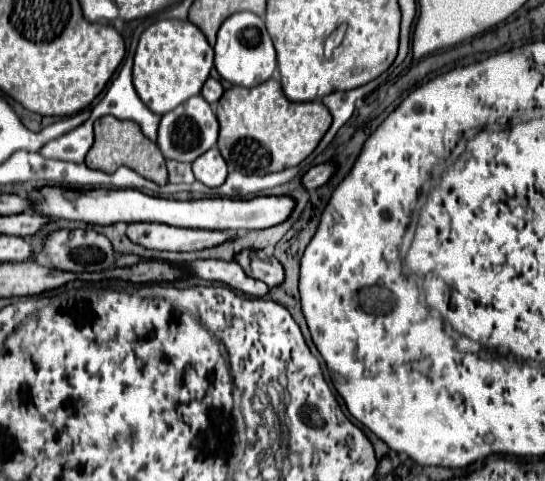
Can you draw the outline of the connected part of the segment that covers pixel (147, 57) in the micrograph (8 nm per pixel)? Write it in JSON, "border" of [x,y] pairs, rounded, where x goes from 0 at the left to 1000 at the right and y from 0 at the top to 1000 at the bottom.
{"border":[[[303,40],[281,48],[262,64],[248,110],[244,173],[259,210],[288,239],[303,239],[325,218],[339,214],[347,202],[365,198],[387,143],[391,98],[380,89],[365,56],[347,44]]]}

